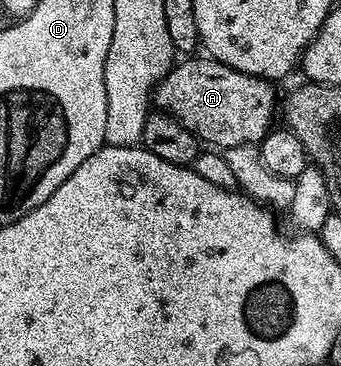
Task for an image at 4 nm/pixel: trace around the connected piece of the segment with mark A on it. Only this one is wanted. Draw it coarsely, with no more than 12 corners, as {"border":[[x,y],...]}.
{"border":[[207,55],[180,60],[154,104],[216,150],[262,141],[276,86]]}

